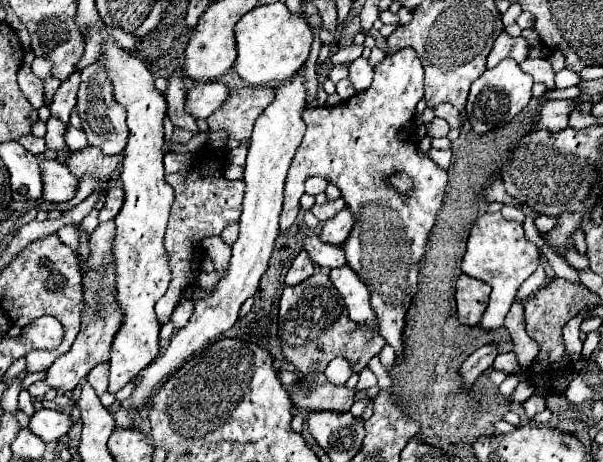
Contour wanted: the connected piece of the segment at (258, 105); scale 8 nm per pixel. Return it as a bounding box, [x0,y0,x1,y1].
[209,87,273,139]

